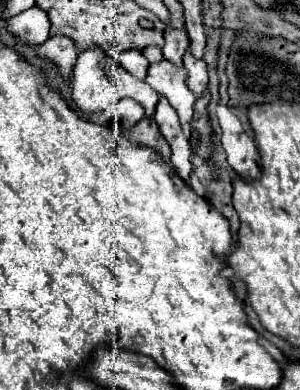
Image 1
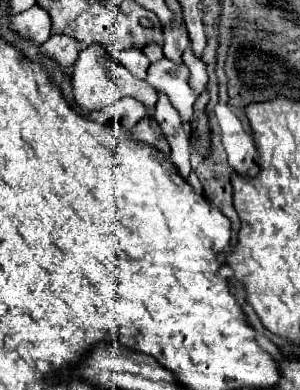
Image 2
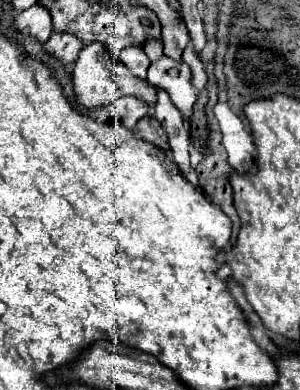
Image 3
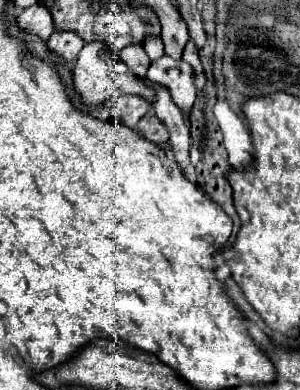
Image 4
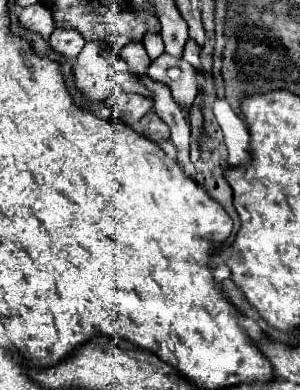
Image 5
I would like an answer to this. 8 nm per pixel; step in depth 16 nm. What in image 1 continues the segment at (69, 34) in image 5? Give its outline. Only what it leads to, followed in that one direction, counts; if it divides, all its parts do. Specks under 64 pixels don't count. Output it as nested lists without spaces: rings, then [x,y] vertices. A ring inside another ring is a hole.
[[[52,36],[44,44],[36,46],[36,56],[58,66],[64,80],[70,80],[72,68],[76,64],[76,44],[66,36]]]

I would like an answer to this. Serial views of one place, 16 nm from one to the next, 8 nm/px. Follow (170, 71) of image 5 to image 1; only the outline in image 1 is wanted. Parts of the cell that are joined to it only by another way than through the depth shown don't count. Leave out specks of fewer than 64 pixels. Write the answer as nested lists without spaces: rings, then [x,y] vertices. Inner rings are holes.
[[[162,60],[160,64],[152,64],[148,68],[146,82],[156,94],[164,96],[170,102],[170,106],[178,112],[184,134],[188,136],[190,120],[192,120],[192,106],[194,106],[196,96],[186,86],[186,70],[176,68],[168,60]]]

